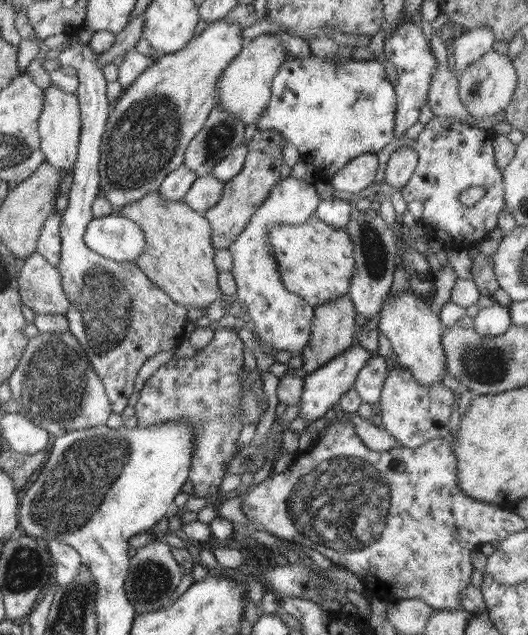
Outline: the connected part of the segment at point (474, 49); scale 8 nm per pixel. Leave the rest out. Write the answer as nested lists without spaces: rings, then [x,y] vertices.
[[[488,26],[463,30],[453,39],[455,67],[458,75],[472,63],[480,61],[482,55],[493,49],[495,35]]]

